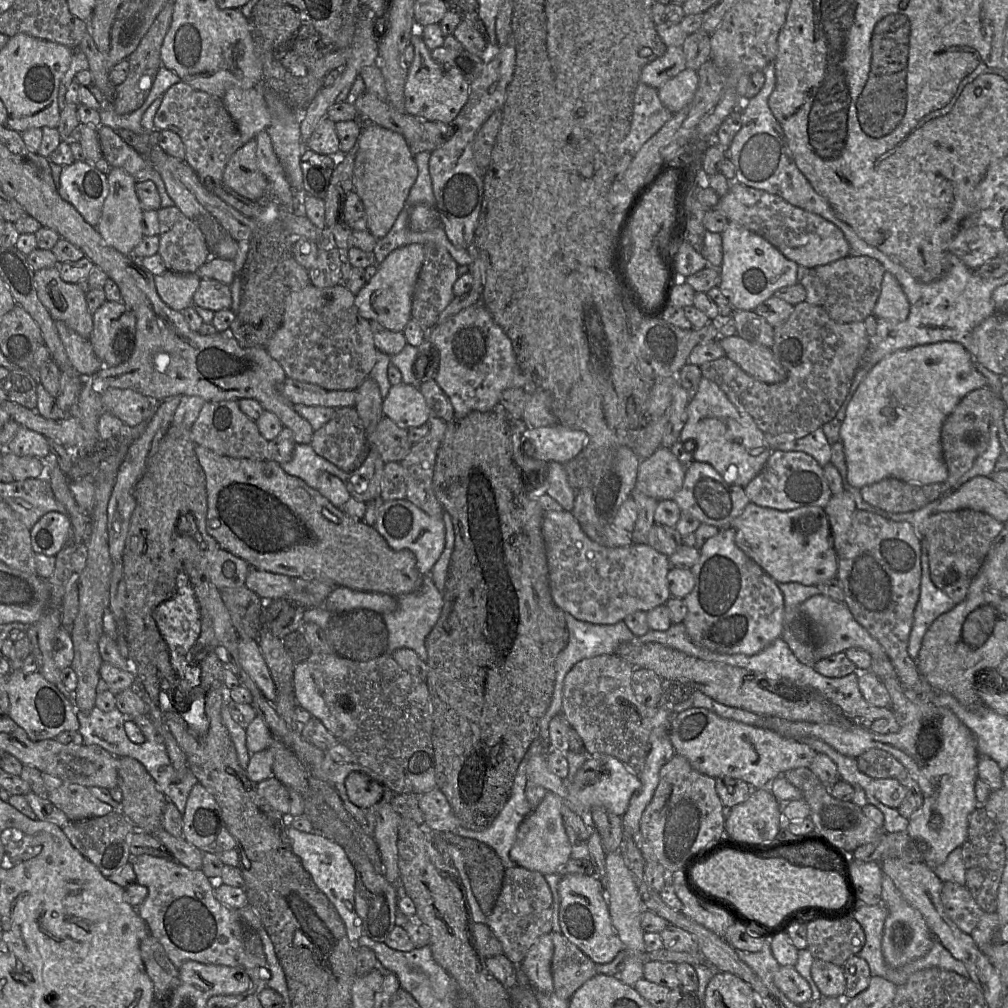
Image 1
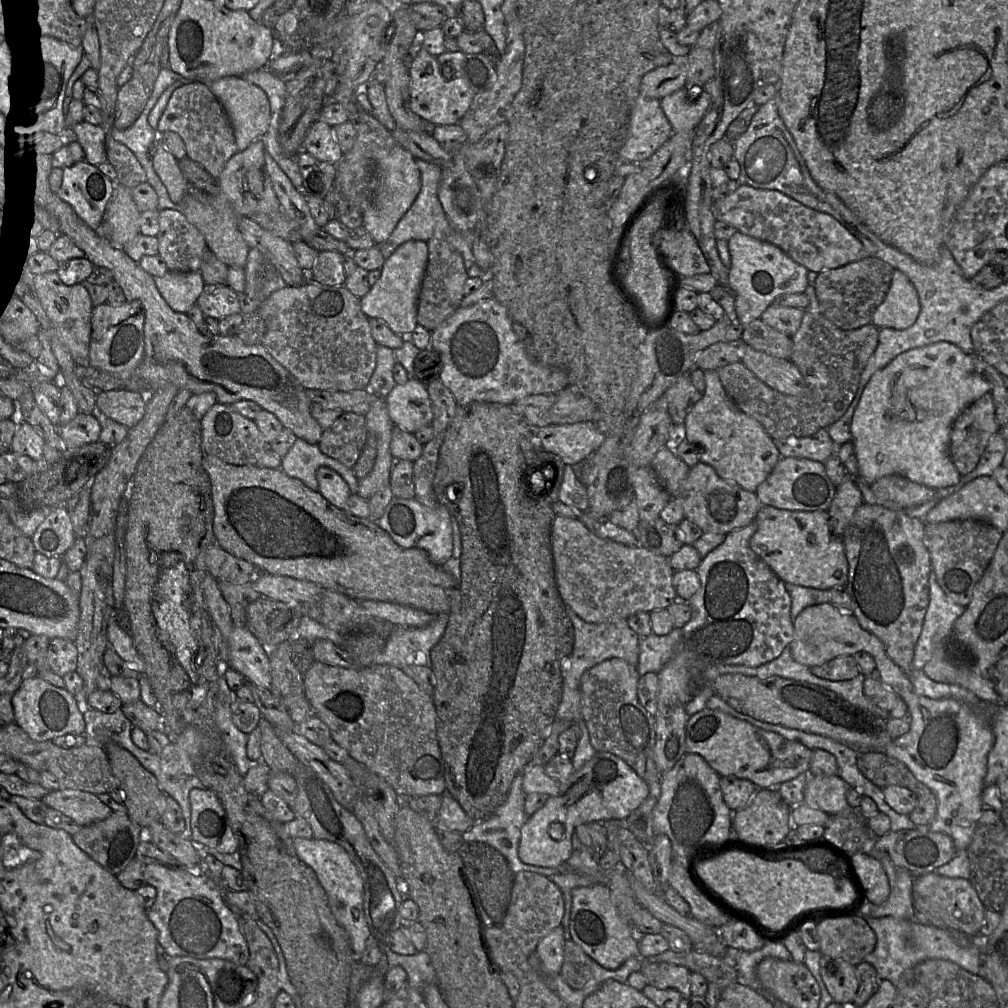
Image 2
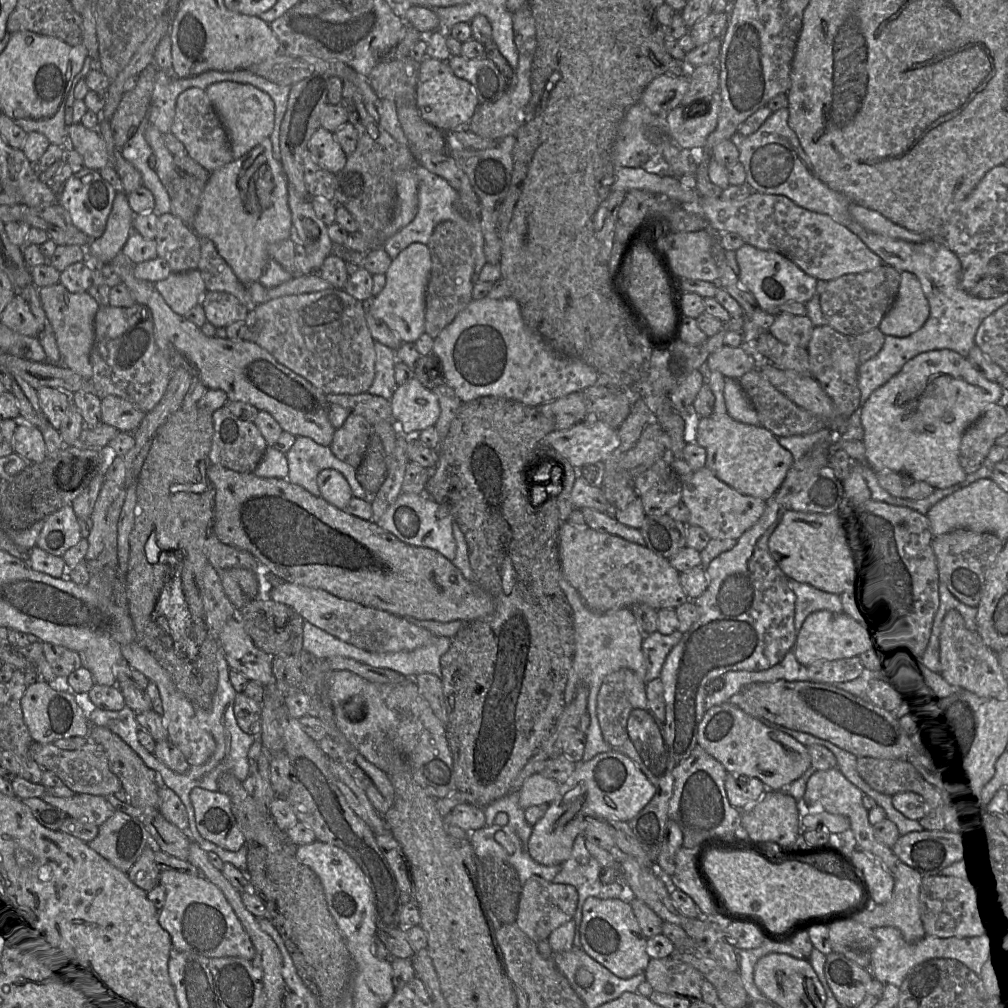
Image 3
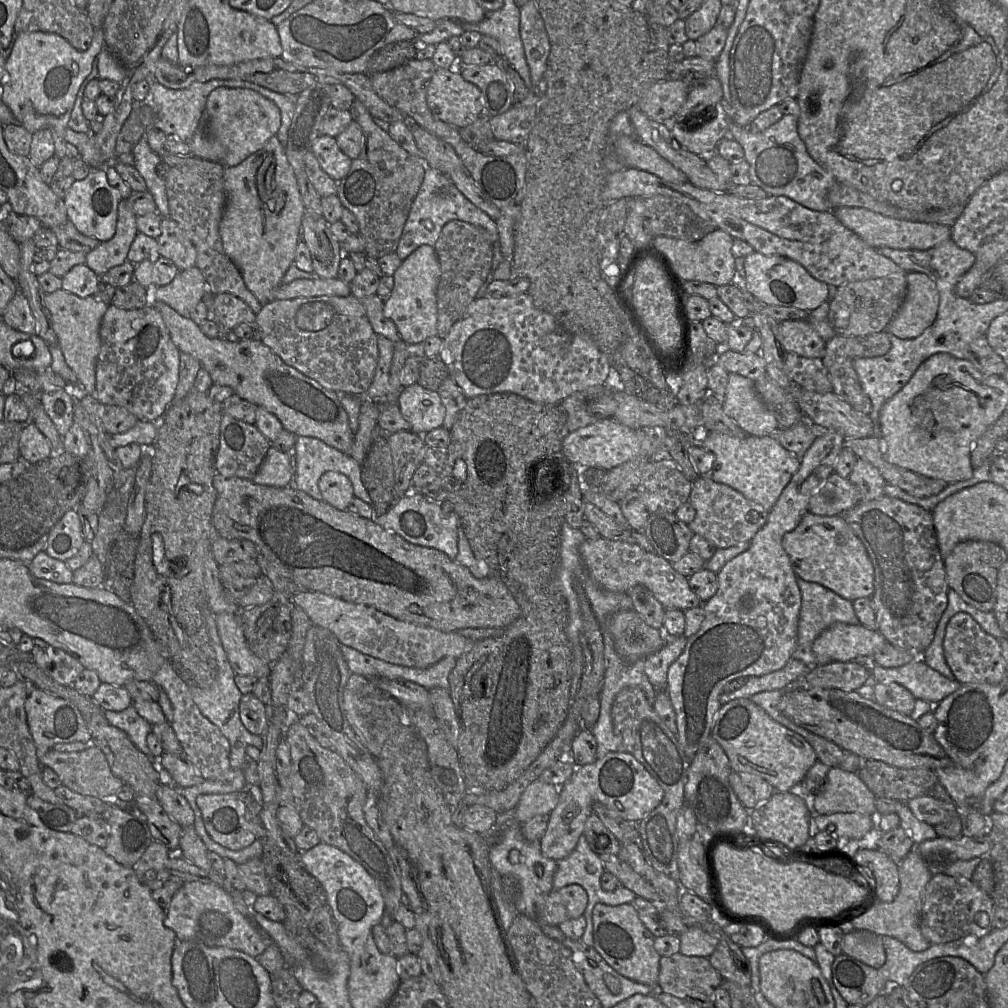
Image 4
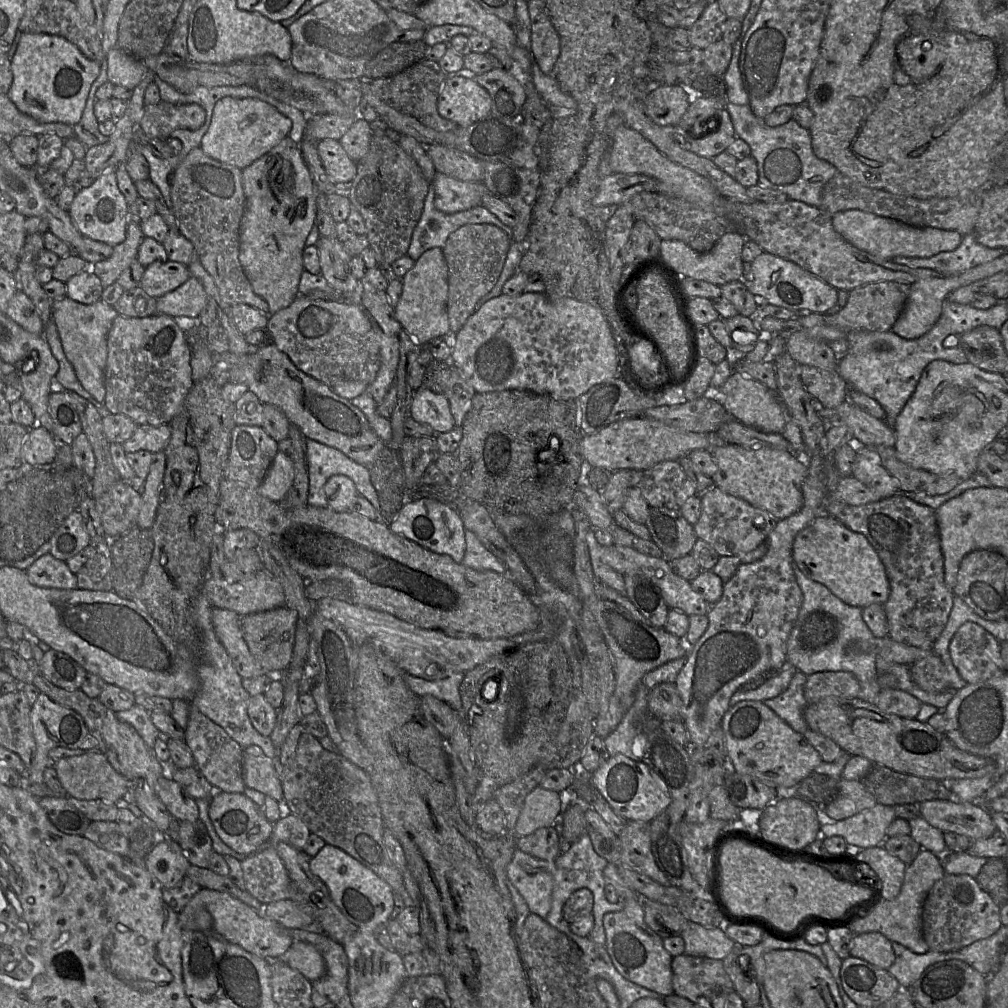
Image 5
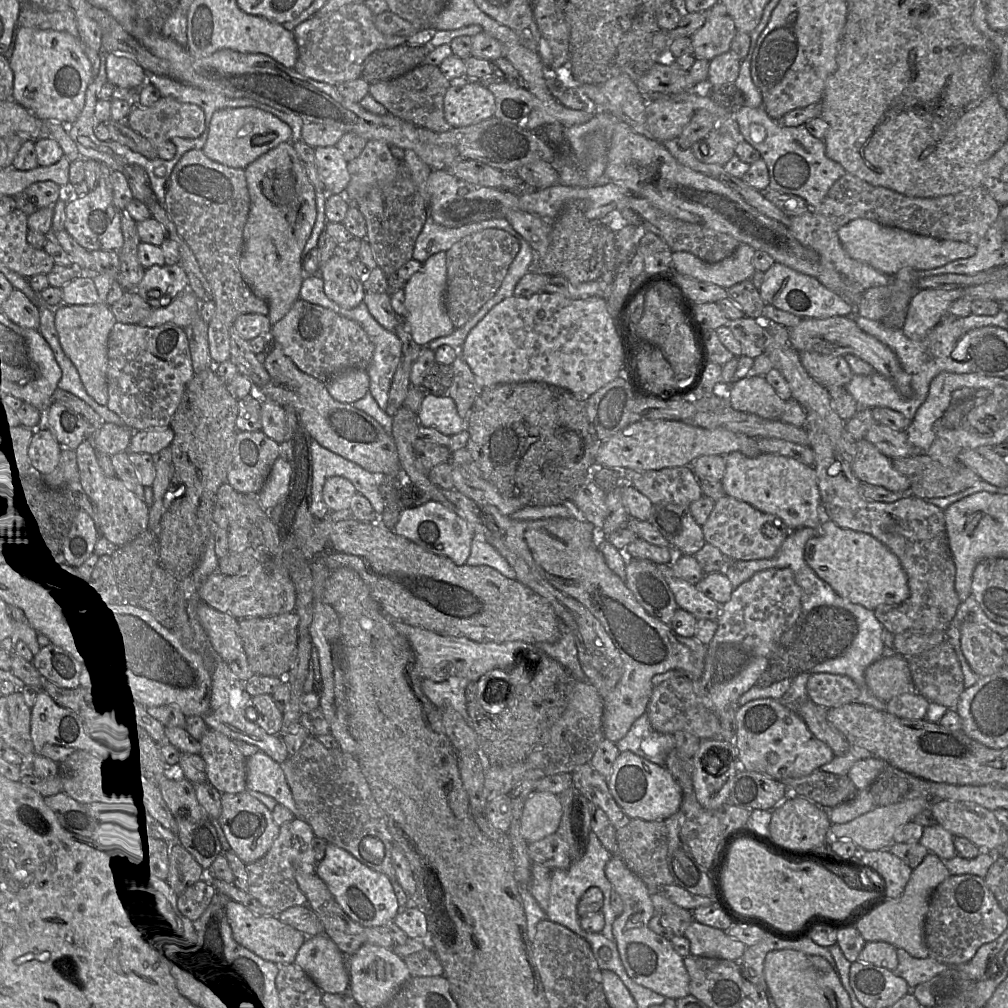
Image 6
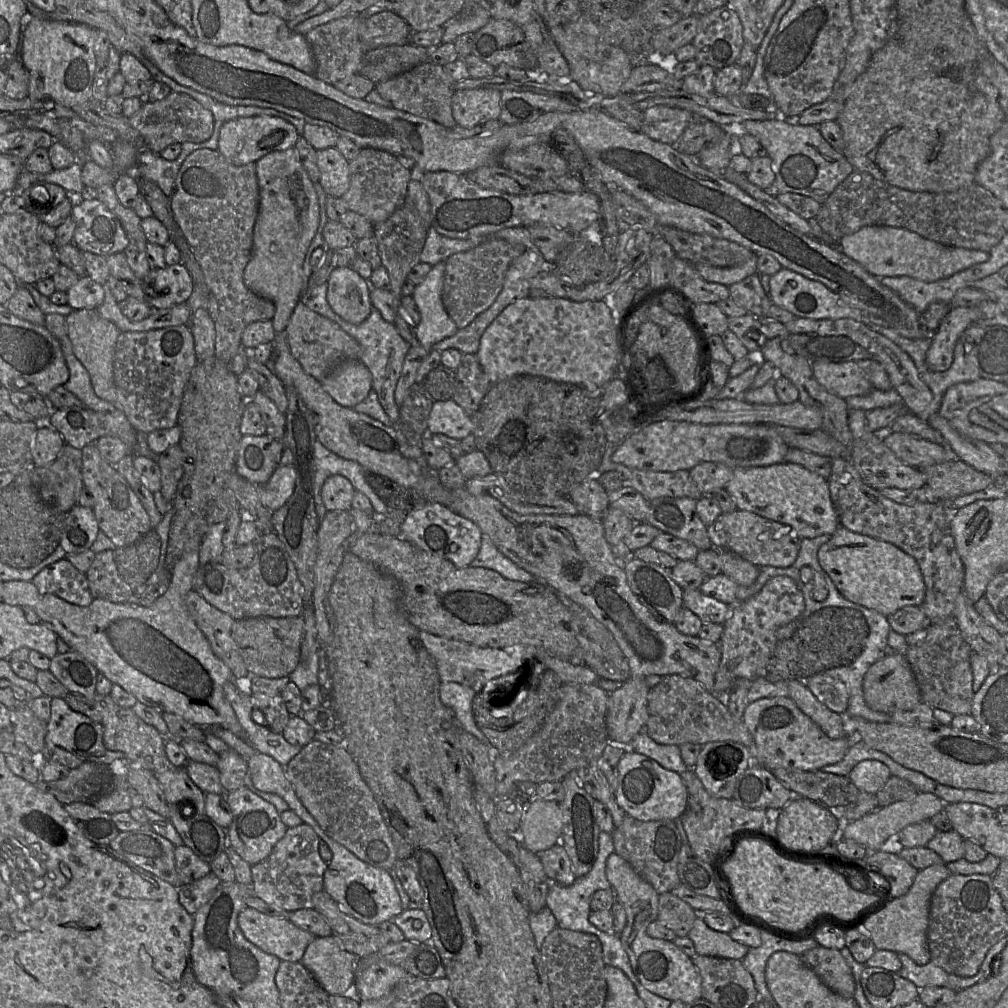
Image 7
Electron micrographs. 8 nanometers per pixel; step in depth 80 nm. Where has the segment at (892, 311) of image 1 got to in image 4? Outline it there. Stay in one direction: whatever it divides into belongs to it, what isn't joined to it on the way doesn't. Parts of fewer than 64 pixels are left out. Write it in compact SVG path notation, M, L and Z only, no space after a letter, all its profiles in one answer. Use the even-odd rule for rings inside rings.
M908 272L906 280L905 299L885 331L901 339L913 339L934 323L940 297L934 280L928 275Z

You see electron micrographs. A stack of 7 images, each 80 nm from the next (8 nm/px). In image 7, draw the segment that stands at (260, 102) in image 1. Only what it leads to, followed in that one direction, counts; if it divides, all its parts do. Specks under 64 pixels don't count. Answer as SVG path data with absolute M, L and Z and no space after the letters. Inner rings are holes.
M257 115L226 121L219 131L217 151L236 166L256 162L266 154L295 146L300 136L291 123L274 116Z

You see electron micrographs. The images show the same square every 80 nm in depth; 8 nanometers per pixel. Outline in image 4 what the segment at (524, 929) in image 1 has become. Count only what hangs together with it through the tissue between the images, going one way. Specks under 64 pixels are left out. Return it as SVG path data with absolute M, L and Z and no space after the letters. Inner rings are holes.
M571 884L560 889L553 889L537 903L536 917L540 924L559 926L571 919L582 917L588 905L586 890Z

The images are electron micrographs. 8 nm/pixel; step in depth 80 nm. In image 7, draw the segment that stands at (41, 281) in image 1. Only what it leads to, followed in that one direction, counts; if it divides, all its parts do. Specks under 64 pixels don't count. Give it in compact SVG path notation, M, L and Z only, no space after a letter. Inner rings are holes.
M97 309L74 310L65 317L65 322L73 353L87 370L96 396L104 401L115 403L117 395L114 384L113 359L119 330L112 322L104 319Z

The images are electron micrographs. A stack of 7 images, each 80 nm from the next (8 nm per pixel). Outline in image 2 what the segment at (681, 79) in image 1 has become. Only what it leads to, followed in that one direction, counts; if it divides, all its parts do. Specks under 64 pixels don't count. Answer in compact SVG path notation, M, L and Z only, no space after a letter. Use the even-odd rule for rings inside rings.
M685 87L660 99L662 110L674 133L694 132L711 108L711 104L710 94L698 90L690 96L689 101L688 90Z

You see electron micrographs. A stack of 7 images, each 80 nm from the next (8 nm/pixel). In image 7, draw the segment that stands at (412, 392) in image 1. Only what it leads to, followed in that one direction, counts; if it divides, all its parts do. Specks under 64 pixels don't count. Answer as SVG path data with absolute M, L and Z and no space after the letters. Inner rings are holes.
M453 399L435 401L428 418L428 434L443 434L461 441L472 434L472 417Z

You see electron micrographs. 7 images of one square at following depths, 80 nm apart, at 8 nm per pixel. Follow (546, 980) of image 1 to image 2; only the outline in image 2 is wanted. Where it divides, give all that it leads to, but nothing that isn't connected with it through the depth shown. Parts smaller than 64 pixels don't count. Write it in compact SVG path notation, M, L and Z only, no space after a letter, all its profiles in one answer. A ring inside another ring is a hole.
M559 926L545 936L537 945L535 955L540 960L543 971L549 976L560 973L564 961L565 930Z

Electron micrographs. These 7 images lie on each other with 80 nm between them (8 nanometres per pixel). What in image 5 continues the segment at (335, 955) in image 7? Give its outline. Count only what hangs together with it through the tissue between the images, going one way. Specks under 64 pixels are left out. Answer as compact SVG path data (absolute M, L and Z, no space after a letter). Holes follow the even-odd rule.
M294 942L282 960L311 982L321 979L326 972L321 953L312 944L305 942Z

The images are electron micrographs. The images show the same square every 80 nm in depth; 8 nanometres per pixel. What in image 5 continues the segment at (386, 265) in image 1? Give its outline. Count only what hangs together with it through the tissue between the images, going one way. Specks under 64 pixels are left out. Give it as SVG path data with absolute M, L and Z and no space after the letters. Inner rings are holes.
M442 248L426 250L414 266L402 277L402 293L394 307L395 317L402 329L417 343L428 346L430 340L451 333L447 314L448 267Z

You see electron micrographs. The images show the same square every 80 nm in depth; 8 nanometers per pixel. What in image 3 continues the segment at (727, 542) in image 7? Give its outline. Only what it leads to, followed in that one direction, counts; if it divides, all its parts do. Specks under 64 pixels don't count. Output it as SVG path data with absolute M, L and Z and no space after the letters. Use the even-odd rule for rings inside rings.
M706 466L693 471L688 479L681 480L683 481L681 502L683 502L689 509L689 519L687 524L701 527L711 539L737 540L747 529L759 520L765 511L765 501L738 492L719 480Z

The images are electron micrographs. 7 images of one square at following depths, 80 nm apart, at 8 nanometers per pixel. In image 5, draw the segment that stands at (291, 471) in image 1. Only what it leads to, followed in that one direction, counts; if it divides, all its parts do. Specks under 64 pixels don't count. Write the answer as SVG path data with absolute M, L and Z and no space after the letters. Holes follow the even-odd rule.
M307 439L306 457L309 471L308 504L328 507L324 486L333 475L348 476L359 495L365 497L379 511L380 504L371 482L369 468L361 465L336 448Z

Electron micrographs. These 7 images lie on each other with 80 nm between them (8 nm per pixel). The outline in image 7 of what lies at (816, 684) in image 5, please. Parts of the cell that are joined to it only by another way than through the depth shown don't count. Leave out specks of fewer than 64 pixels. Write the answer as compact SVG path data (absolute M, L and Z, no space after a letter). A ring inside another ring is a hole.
M816 675L806 681L814 696L831 711L844 715L849 701L846 685L828 675Z

